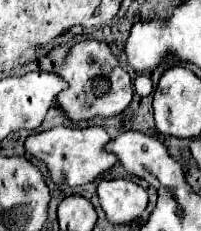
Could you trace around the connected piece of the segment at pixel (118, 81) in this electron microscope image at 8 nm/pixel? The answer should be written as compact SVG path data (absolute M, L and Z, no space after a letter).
M98 40L76 42L68 50L58 74L68 82L68 88L56 96L56 102L72 122L84 122L94 116L116 116L124 112L132 102L134 94L132 78L120 66L116 54L110 50L106 42Z

